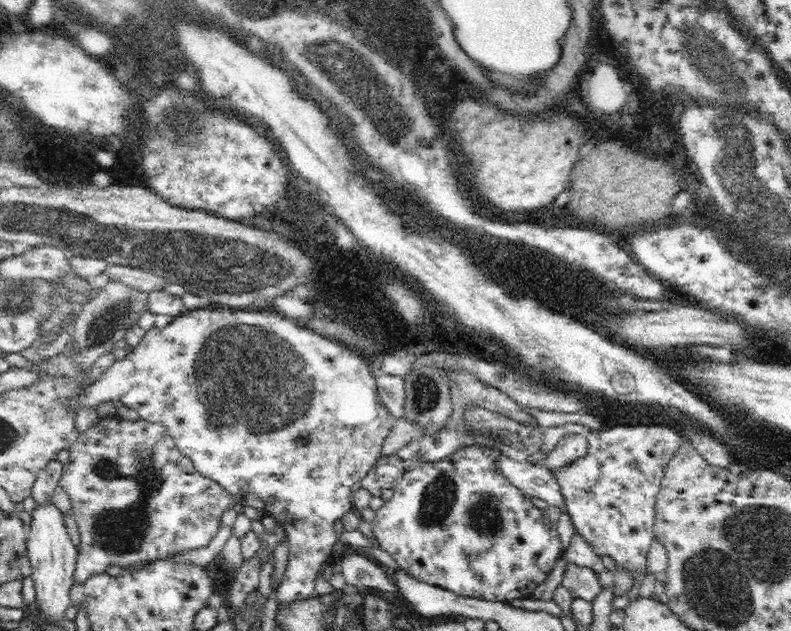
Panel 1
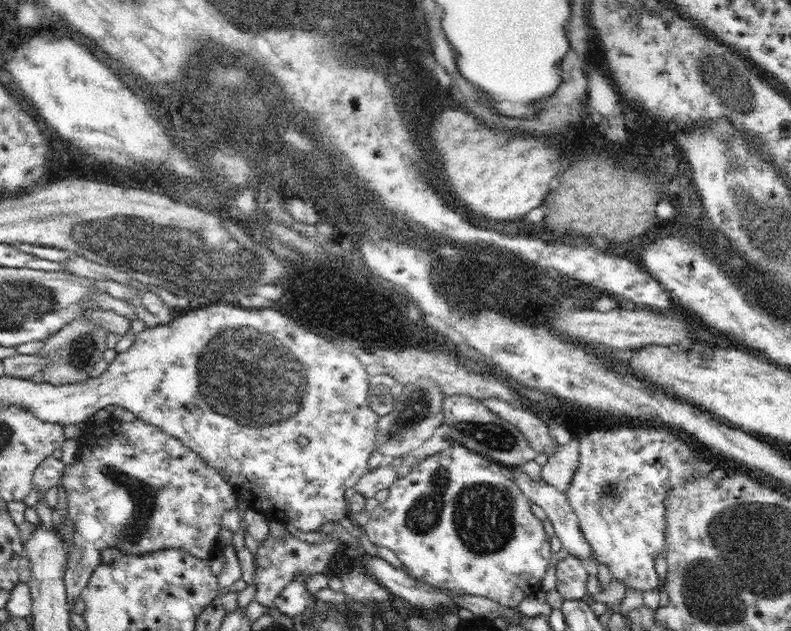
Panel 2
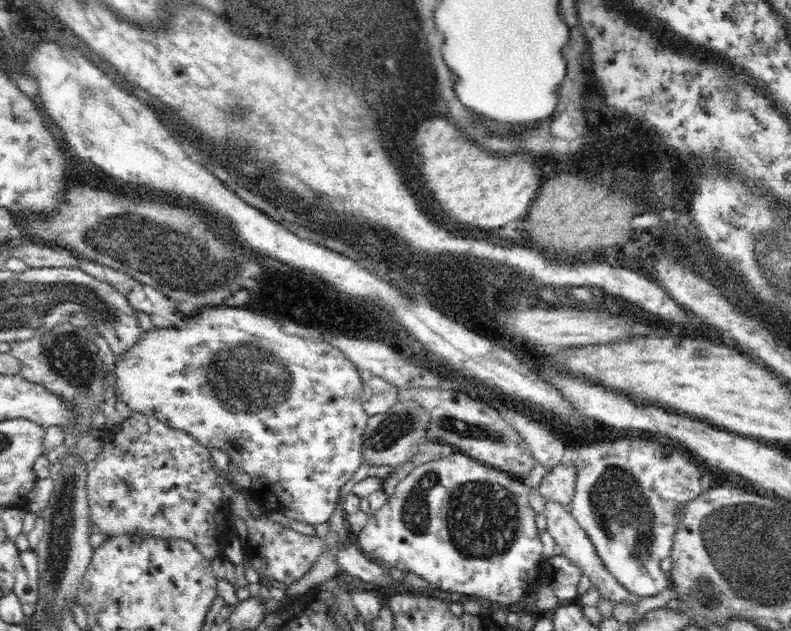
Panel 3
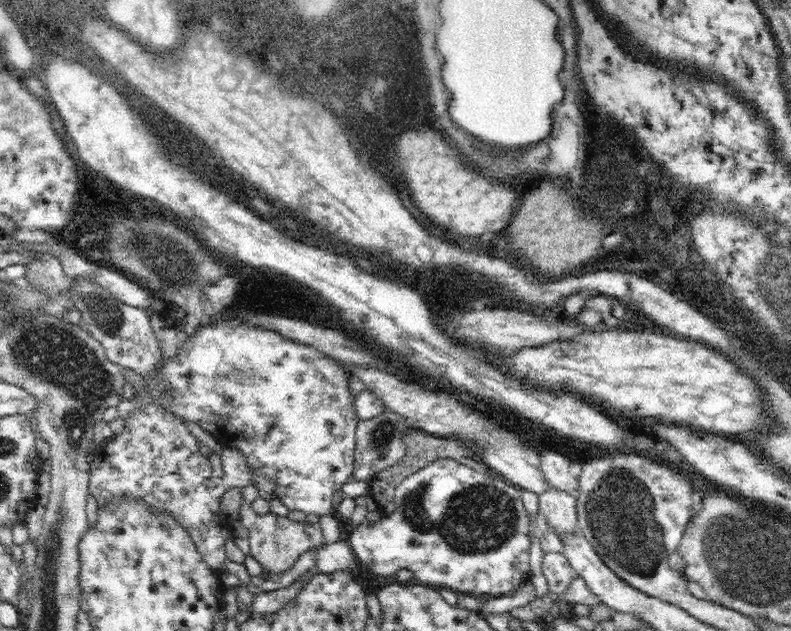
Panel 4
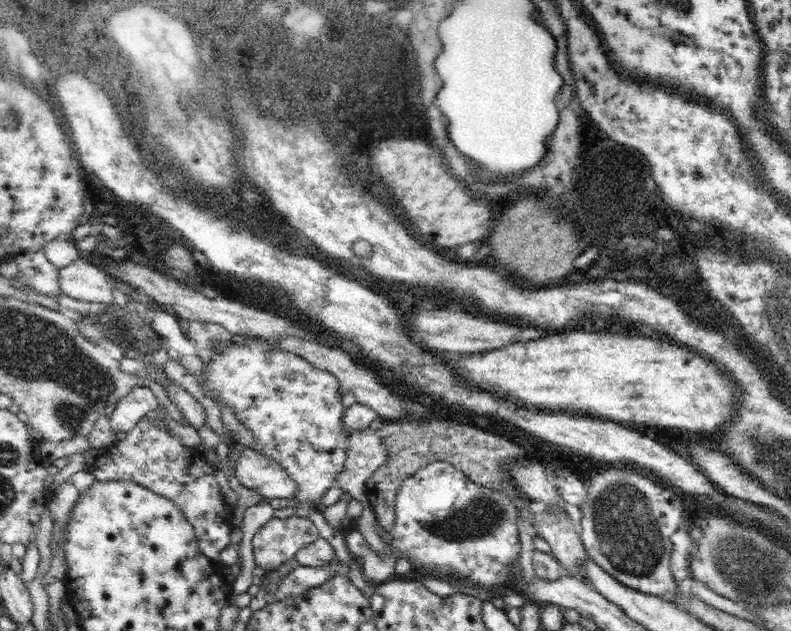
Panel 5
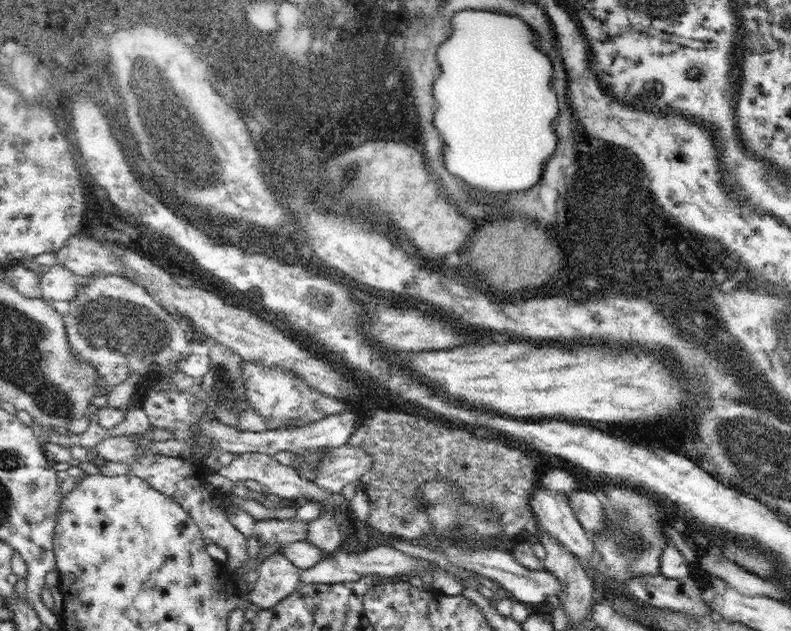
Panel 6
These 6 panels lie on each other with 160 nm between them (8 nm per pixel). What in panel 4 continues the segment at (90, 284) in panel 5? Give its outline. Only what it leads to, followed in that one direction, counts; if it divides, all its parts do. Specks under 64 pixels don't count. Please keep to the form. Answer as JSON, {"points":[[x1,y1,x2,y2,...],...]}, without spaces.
{"points":[[102,266,100,278,95,279,100,285,110,288,116,299,125,304,144,308,147,312,151,311,153,295,148,290,140,286,140,282,132,282,128,275,120,270,116,271,107,266]]}

